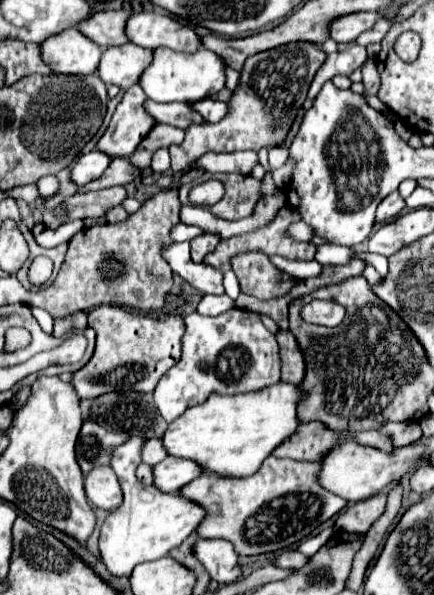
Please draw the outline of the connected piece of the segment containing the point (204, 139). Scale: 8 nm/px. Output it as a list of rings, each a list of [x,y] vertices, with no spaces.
[[[307,41],[287,43],[249,57],[241,71],[241,85],[237,87],[233,99],[229,101],[229,113],[219,123],[189,127],[185,131],[185,141],[169,149],[171,171],[187,171],[193,161],[197,161],[201,155],[209,151],[213,153],[233,153],[245,149],[259,151],[261,147],[281,145],[299,107],[303,110],[312,107],[313,101],[305,100],[305,97],[325,57],[327,55],[319,45]]]

